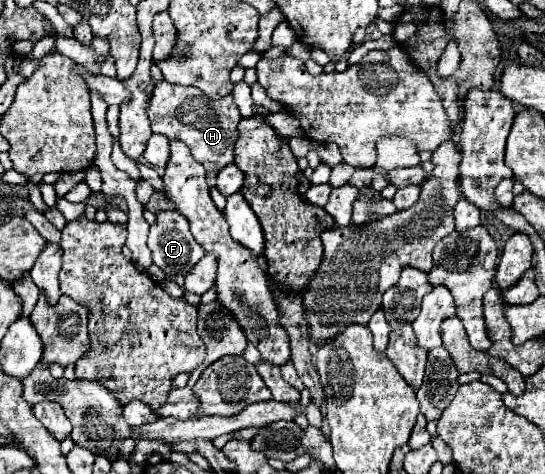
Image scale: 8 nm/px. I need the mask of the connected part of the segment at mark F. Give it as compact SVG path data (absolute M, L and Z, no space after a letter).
M158 212L156 216L158 220L154 226L150 226L150 234L148 234L148 248L152 250L152 260L170 276L186 276L206 252L192 238L188 220L180 212Z

